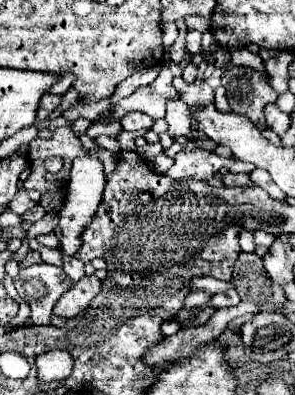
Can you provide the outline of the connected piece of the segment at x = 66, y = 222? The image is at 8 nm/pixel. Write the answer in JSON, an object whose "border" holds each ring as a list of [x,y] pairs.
{"border":[[[75,157],[73,167],[71,167],[71,175],[69,175],[65,205],[59,211],[59,224],[54,230],[61,246],[68,250],[69,255],[73,256],[79,251],[83,227],[87,227],[93,221],[97,207],[101,203],[101,197],[103,197],[103,187],[105,187],[103,165],[95,157]]]}

